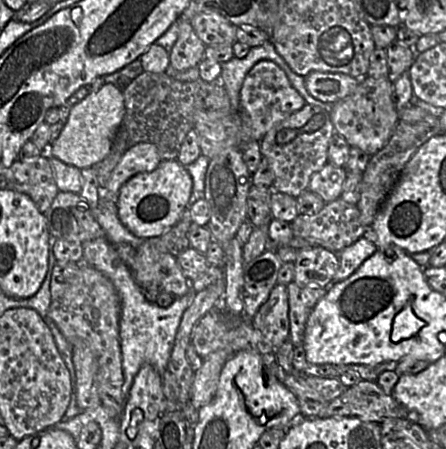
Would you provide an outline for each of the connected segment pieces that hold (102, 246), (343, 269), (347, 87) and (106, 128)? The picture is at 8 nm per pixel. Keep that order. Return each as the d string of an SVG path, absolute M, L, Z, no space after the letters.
M106 237L83 242L82 246L82 259L108 277L120 297L119 336L124 377L122 391L126 399L133 380L143 364L152 365L160 375L164 373L182 315L193 301L196 292L192 288L192 280L186 279L188 292L183 296L175 297L168 307L160 307L156 302L150 302L146 299L142 289L135 282L129 267L123 262L115 246Z
M362 236L353 244L338 253L339 268L333 277L333 283L340 282L351 276L360 265L377 250L369 236Z
M312 71L303 77L308 92L325 103L335 103L345 98L360 82L359 79L346 74L321 71Z
M104 83L97 91L91 91L85 98L73 105L66 123L59 136L52 143L47 143L41 151L41 156L55 157L62 162L79 169L93 167L103 160L111 150L113 140L125 114L123 93L111 83Z

